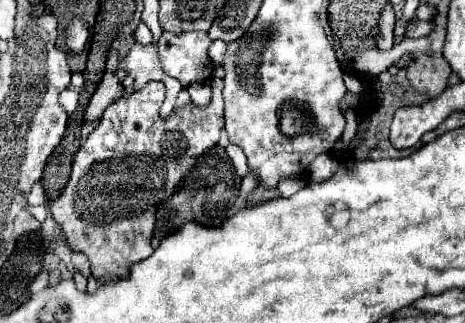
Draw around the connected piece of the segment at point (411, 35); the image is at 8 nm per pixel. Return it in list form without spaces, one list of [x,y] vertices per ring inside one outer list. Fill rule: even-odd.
[[[433,20],[410,22],[404,34],[404,39],[418,39],[427,36],[434,29],[434,26]]]

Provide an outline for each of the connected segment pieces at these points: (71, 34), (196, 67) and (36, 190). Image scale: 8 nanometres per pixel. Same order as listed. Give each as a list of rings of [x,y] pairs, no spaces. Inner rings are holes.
[[[73,21],[73,25],[67,29],[67,41],[69,41],[69,49],[75,53],[81,53],[85,49],[85,43],[89,39],[89,29],[83,21]]]
[[[165,31],[157,45],[163,71],[175,77],[183,87],[211,77],[213,65],[207,53],[211,39],[205,31],[183,31],[179,35]]]
[[[35,183],[35,187],[31,189],[31,193],[27,193],[27,203],[29,205],[47,205],[45,191],[43,191],[41,183]]]

